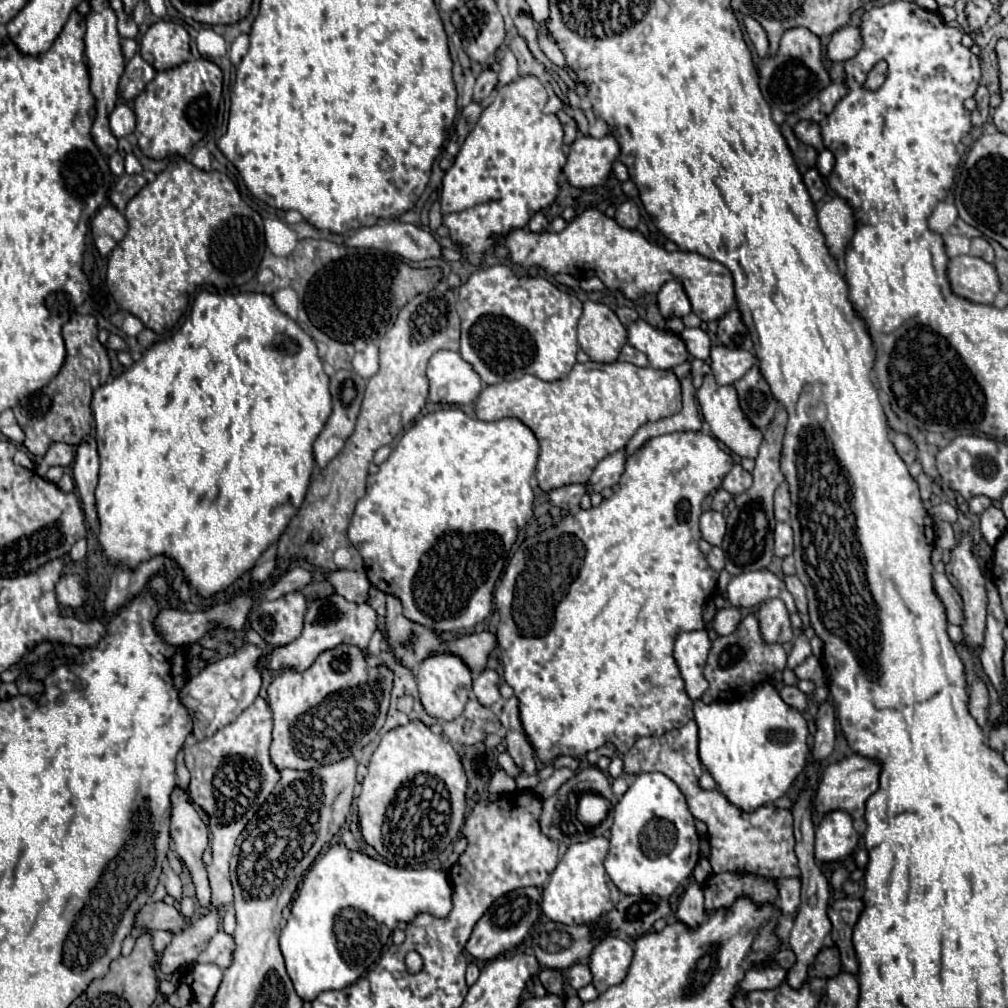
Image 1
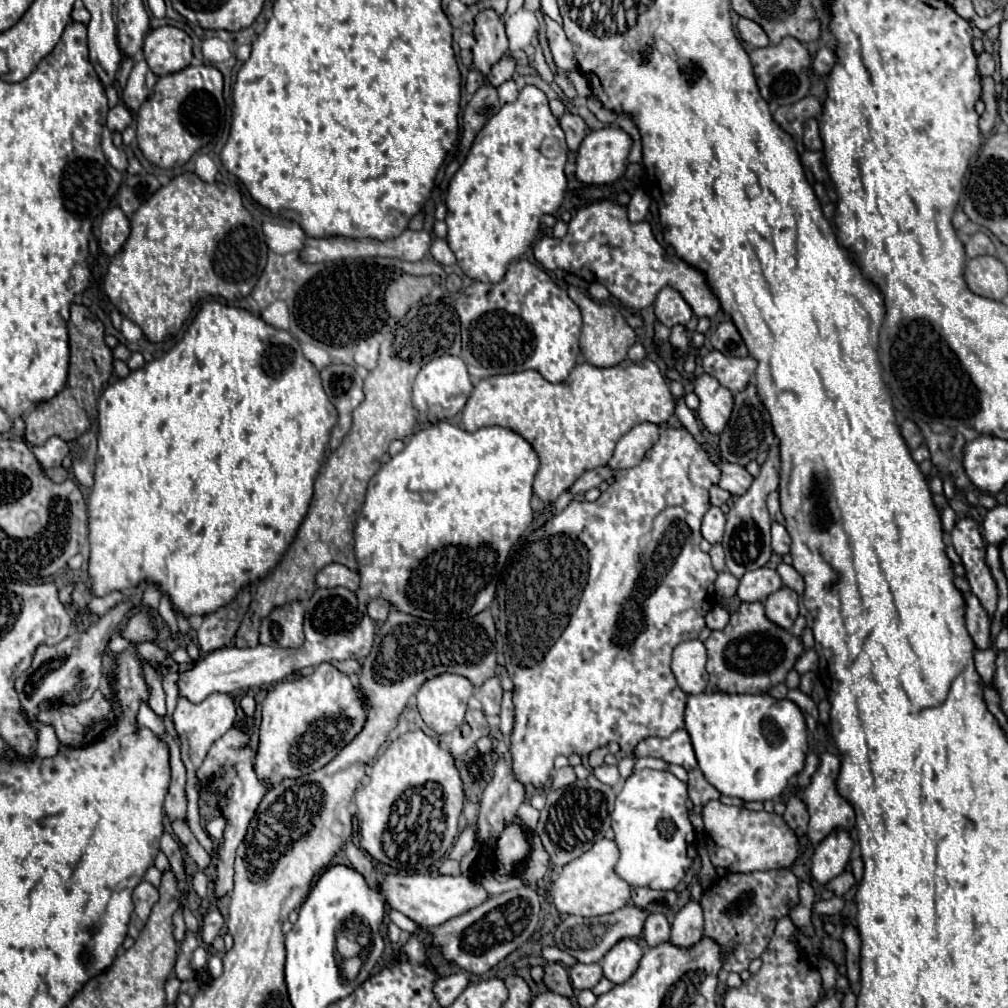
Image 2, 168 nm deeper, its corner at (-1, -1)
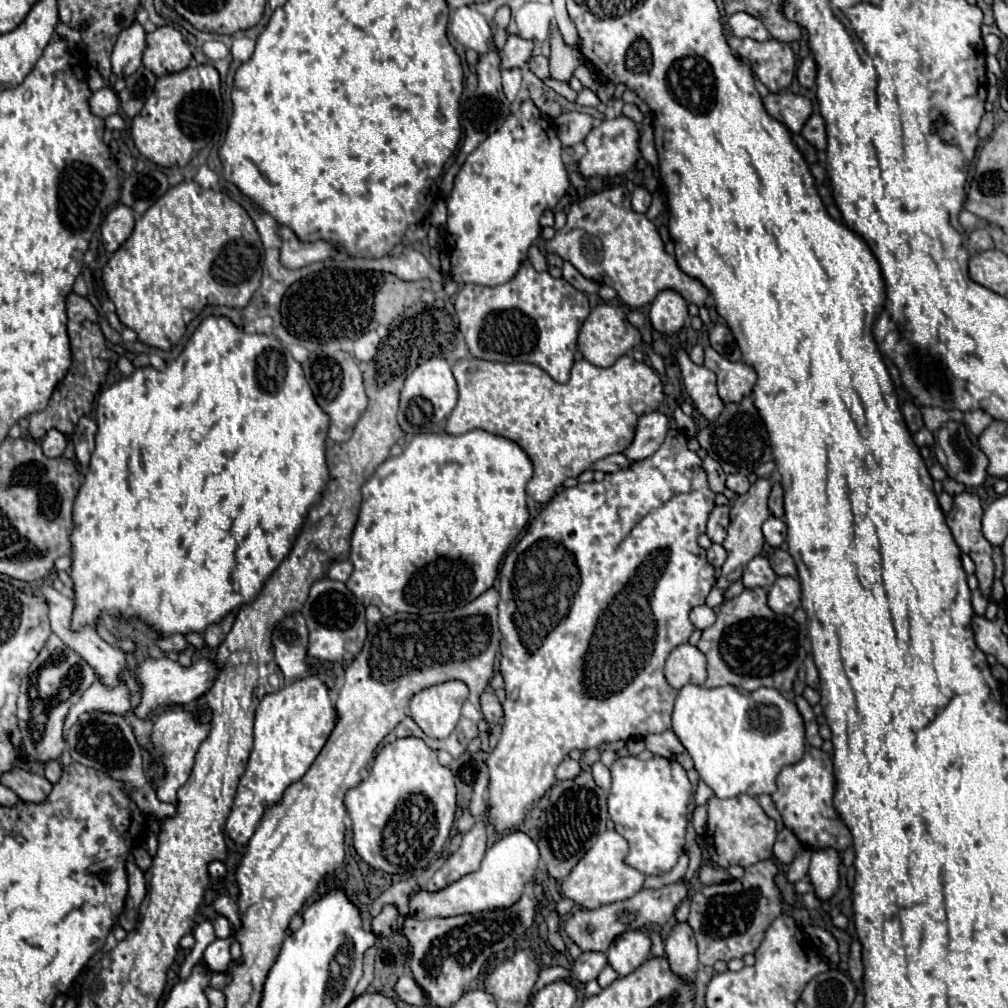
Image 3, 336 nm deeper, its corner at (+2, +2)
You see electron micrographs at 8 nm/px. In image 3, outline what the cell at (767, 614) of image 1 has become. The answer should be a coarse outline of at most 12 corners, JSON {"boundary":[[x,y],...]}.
{"boundary":[[778,576],[768,590],[768,606],[792,616],[800,604],[796,578]]}

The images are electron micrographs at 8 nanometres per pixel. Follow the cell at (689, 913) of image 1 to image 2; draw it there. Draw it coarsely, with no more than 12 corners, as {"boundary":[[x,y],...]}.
{"boundary":[[689,901],[671,925],[671,943],[689,949],[703,937],[703,911]]}

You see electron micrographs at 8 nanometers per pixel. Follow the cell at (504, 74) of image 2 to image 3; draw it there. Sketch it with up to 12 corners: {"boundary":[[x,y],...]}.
{"boundary":[[508,36],[500,52],[500,68],[522,68],[534,44]]}

